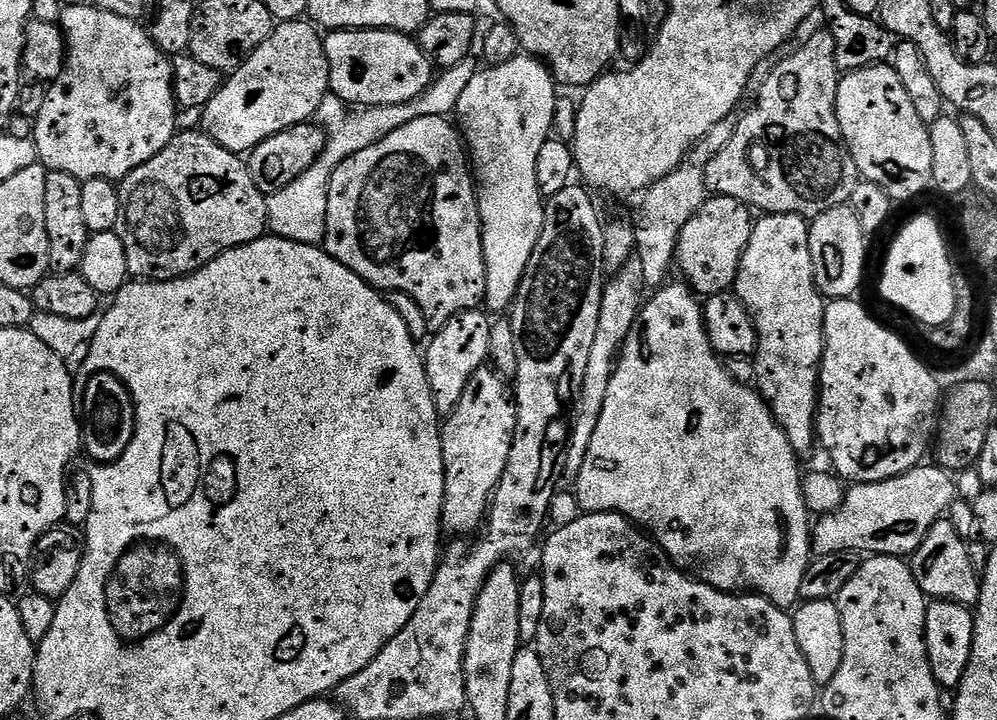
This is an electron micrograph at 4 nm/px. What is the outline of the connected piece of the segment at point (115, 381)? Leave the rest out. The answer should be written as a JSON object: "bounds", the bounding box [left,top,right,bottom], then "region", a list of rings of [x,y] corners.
{"bounds":[82,370,136,464],"region":[[[107,370],[97,371],[88,380],[84,392],[82,388],[82,448],[92,462],[96,464],[113,464],[122,454],[126,454],[126,446],[134,438],[136,429],[136,407],[128,387],[117,376]]]}

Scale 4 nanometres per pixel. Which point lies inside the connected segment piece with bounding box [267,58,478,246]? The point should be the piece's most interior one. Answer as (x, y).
(297, 212)

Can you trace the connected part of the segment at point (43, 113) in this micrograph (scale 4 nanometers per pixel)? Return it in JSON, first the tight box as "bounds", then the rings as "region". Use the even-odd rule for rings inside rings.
{"bounds":[30,7,178,182],"region":[[[93,7],[92,24],[64,24],[62,31],[70,51],[66,64],[71,68],[84,68],[92,75],[92,92],[81,100],[48,100],[36,116],[36,129],[30,139],[36,144],[39,163],[49,172],[65,172],[75,180],[111,180],[119,182],[135,168],[150,162],[154,154],[165,148],[178,131],[176,125],[176,92],[172,89],[172,62],[148,36],[143,23],[122,18],[118,14],[103,12]]]}

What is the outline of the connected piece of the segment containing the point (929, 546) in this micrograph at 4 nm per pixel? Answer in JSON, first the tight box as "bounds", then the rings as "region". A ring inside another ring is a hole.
{"bounds":[910,519,981,607],"region":[[[951,519],[939,520],[926,534],[916,553],[910,558],[910,567],[919,588],[931,599],[948,599],[973,607],[980,600],[981,577],[969,554],[968,541],[954,530]]]}

